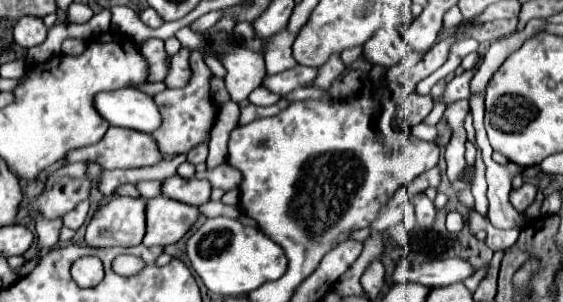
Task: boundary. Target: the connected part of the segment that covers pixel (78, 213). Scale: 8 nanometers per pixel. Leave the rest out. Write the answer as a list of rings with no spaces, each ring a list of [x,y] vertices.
[[[83,201],[75,209],[71,209],[69,213],[63,215],[63,225],[69,229],[79,229],[83,225],[87,213],[89,213],[89,201]]]

